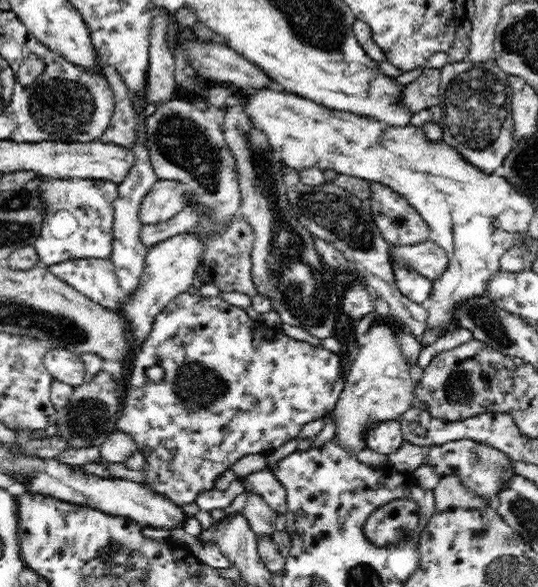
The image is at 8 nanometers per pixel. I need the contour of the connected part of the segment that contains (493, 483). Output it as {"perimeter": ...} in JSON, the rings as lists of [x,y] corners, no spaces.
{"perimeter":[[[458,439],[428,447],[425,450],[425,464],[434,468],[439,479],[457,475],[470,493],[488,498],[488,503],[492,507],[500,503],[497,495],[505,490],[505,483],[513,478],[514,474],[518,474],[517,471],[513,471],[513,459],[510,459],[506,452],[486,443],[478,443],[474,439]]]}

